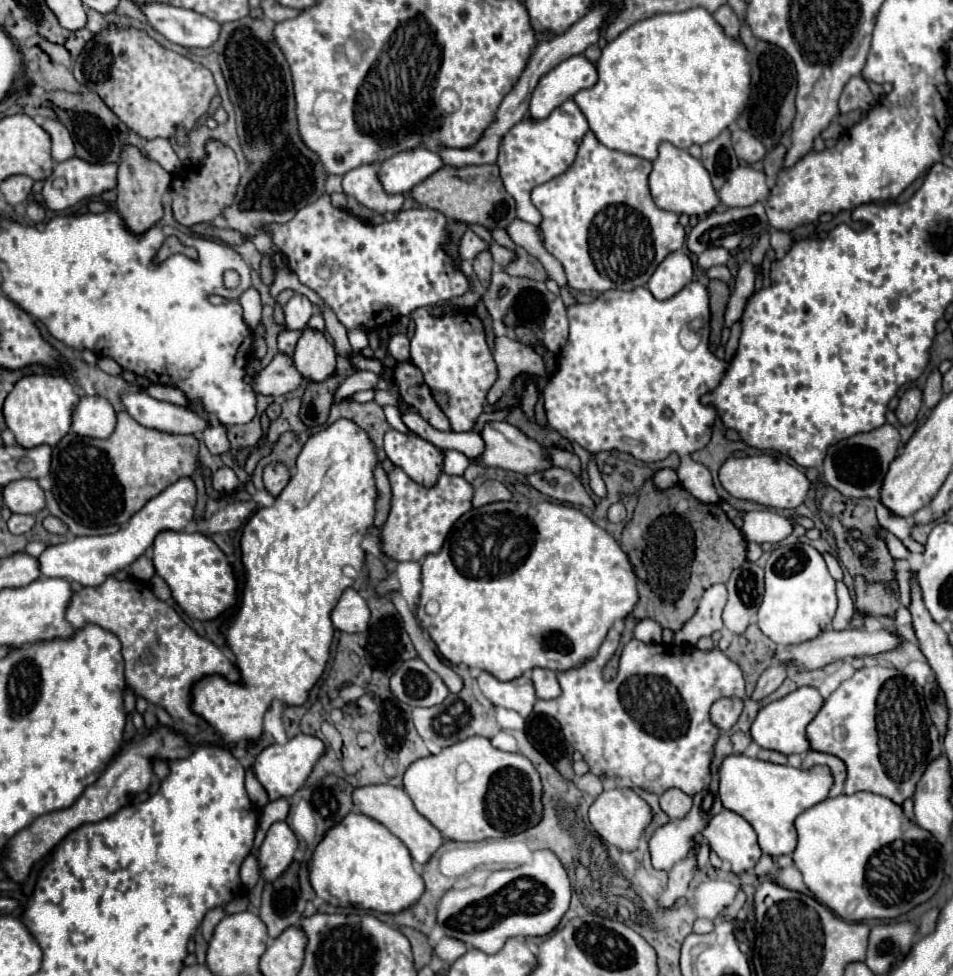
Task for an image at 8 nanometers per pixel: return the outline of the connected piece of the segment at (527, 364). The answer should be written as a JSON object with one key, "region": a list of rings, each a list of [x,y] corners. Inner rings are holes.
{"region":[[[495,337],[493,359],[497,363],[499,375],[497,375],[497,381],[493,383],[493,387],[487,391],[487,401],[491,405],[511,387],[511,381],[519,373],[527,373],[527,375],[543,375],[545,373],[545,365],[543,365],[541,357],[535,353],[535,349],[517,339]]]}

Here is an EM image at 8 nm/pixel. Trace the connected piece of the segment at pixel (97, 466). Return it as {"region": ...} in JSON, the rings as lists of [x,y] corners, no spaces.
{"region":[[[121,411],[117,415],[117,427],[107,439],[77,437],[75,433],[67,433],[53,447],[53,495],[61,511],[85,527],[125,525],[149,499],[157,497],[163,489],[167,489],[183,477],[193,477],[197,461],[197,439],[193,435],[171,435],[165,431],[147,429],[135,423],[135,419],[127,415],[127,411]]]}

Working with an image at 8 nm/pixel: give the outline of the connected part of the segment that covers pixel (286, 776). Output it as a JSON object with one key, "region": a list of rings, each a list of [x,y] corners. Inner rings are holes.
{"region":[[[299,733],[293,739],[289,739],[285,745],[275,743],[271,747],[263,749],[255,759],[253,771],[255,771],[257,779],[261,781],[261,785],[265,787],[265,791],[269,793],[271,801],[275,801],[279,797],[291,797],[295,791],[299,791],[305,785],[315,763],[325,755],[325,751],[327,751],[327,747],[319,737]]]}

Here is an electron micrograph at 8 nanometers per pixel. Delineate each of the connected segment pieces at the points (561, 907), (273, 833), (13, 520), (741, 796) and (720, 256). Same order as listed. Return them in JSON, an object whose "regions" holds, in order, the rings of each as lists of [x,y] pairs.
{"regions":[[[[541,849],[533,853],[533,863],[493,871],[483,885],[447,891],[439,903],[437,923],[445,935],[493,955],[501,951],[509,937],[549,935],[567,913],[569,901],[571,883],[565,865],[553,851]]],[[[285,821],[273,823],[265,835],[265,841],[259,849],[259,863],[265,881],[275,881],[293,861],[293,855],[299,847],[295,833]]],[[[11,515],[9,521],[7,521],[7,529],[9,529],[13,535],[27,533],[33,525],[35,525],[35,517],[33,517],[33,515]]],[[[729,755],[719,769],[719,795],[725,809],[731,809],[745,817],[759,841],[763,853],[771,857],[789,855],[795,851],[797,833],[793,821],[797,815],[809,807],[827,799],[833,787],[831,769],[825,765],[815,765],[811,769],[797,769],[791,765],[775,765],[761,759],[751,759],[747,755]]],[[[711,247],[711,249],[707,249],[707,251],[703,251],[699,255],[699,265],[703,269],[715,267],[715,265],[725,265],[727,263],[727,257],[729,257],[727,249],[723,249],[723,247]]]]}

